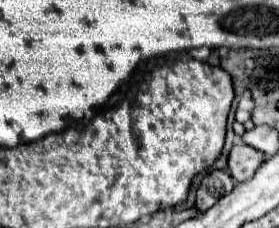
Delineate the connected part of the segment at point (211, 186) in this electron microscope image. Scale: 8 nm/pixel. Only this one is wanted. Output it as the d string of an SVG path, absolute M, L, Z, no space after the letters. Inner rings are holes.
M215 170L215 172L209 172L207 176L203 176L201 186L197 190L199 212L209 210L219 198L229 194L235 188L235 184L237 184L235 178L231 178L231 174L223 172L223 170Z

